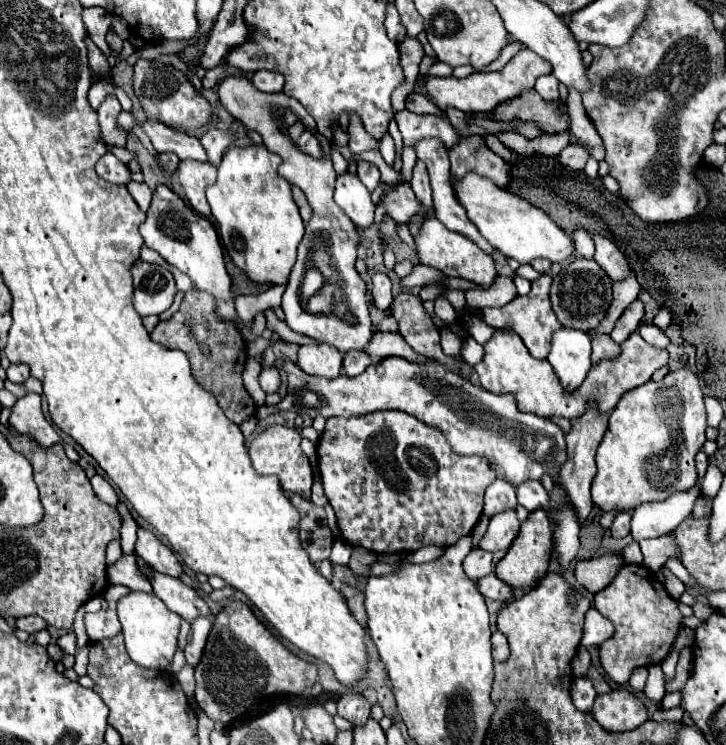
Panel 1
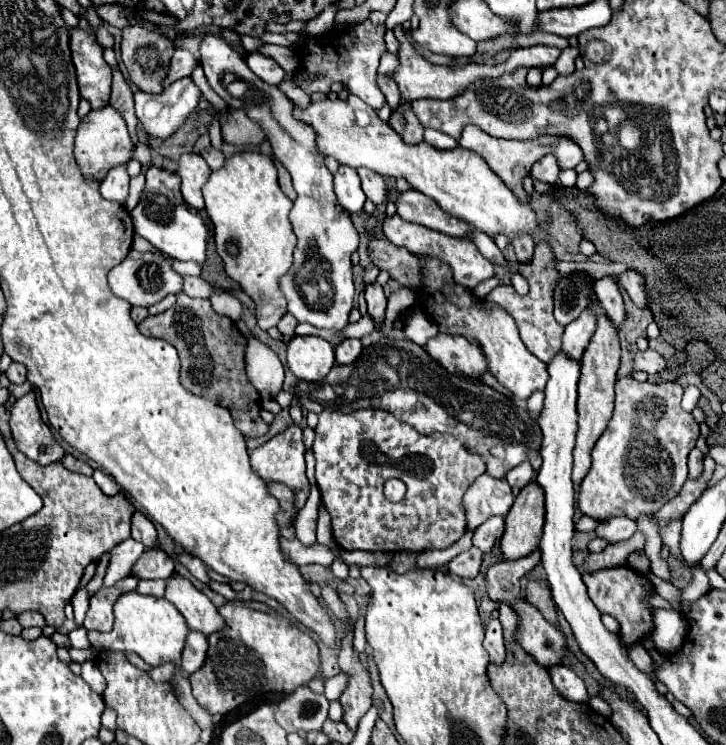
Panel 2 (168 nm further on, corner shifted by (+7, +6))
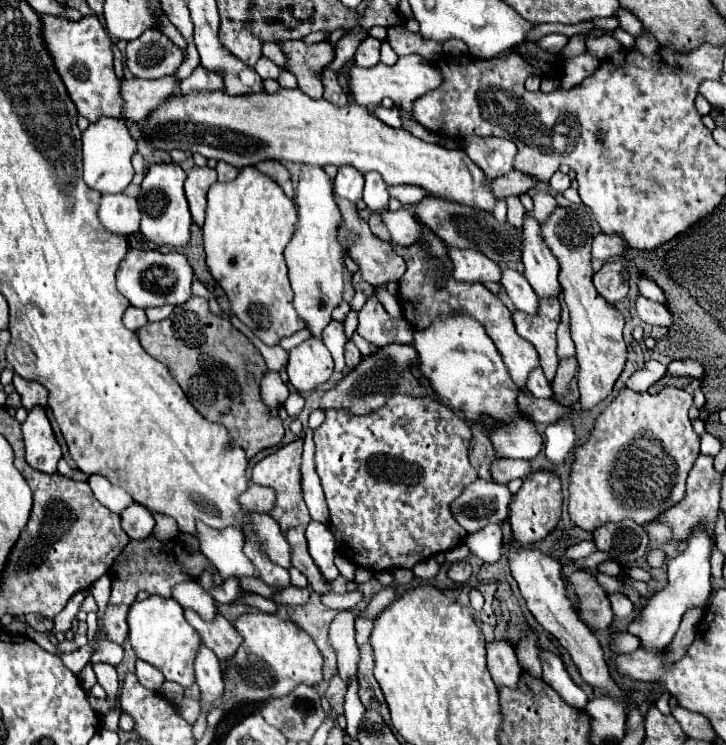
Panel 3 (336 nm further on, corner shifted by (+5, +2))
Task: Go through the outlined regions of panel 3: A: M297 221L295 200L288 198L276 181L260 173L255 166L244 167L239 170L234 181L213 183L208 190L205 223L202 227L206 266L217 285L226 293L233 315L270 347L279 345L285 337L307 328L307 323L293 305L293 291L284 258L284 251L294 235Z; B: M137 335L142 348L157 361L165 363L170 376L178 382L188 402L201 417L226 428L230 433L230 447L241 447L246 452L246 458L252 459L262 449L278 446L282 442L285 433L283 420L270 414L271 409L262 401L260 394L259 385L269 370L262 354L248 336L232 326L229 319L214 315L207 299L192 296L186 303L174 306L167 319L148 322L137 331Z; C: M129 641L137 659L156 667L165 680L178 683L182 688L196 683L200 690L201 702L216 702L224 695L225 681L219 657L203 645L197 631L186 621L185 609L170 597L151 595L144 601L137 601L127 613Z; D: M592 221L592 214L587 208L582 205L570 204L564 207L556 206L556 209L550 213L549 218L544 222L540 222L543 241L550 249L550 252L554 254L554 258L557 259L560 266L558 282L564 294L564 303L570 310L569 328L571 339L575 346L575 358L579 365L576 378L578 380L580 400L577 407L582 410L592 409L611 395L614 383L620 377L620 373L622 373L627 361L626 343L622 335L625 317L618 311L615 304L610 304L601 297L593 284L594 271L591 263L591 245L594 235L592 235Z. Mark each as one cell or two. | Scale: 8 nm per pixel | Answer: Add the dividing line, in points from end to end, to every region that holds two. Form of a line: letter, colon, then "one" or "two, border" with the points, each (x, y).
A: one
B: one
C: two, border (202, 644), (194, 657), (195, 682)
D: one

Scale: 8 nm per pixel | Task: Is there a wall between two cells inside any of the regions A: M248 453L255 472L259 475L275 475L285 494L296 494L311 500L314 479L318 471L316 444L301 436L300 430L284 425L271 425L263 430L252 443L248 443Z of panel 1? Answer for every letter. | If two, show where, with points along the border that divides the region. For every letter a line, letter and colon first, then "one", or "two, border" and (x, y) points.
A: two, border (302, 438), (299, 444), (300, 448), (312, 466), (315, 477)

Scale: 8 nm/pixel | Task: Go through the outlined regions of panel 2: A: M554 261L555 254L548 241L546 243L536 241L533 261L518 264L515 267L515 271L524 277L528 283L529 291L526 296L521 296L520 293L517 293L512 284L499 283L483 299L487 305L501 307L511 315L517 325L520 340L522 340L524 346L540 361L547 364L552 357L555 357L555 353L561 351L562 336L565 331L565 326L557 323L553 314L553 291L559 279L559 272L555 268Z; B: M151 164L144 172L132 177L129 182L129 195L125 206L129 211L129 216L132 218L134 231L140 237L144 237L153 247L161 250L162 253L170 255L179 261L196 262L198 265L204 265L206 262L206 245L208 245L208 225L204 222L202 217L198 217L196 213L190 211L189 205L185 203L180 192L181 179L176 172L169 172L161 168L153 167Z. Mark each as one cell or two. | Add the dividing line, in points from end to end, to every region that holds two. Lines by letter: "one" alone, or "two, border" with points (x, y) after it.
A: one
B: two, border (144, 172), (144, 187), (141, 197), (129, 212)

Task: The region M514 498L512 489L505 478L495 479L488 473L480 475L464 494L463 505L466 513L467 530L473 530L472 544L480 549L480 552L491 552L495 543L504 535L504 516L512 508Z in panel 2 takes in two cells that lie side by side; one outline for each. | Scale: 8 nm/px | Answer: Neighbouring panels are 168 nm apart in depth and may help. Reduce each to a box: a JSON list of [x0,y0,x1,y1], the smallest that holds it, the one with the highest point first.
[[463,473,514,530],[473,516,504,553]]

